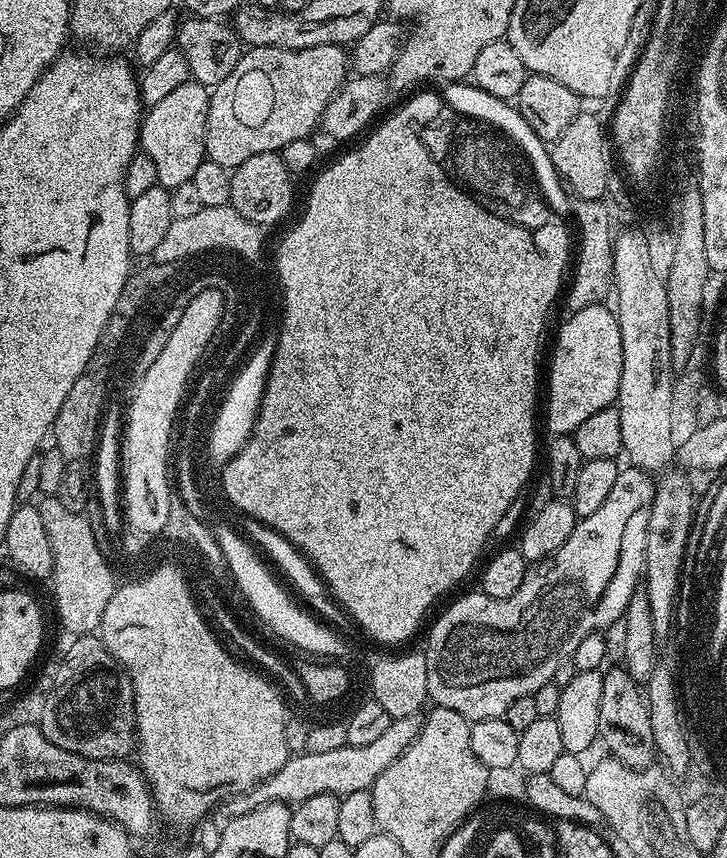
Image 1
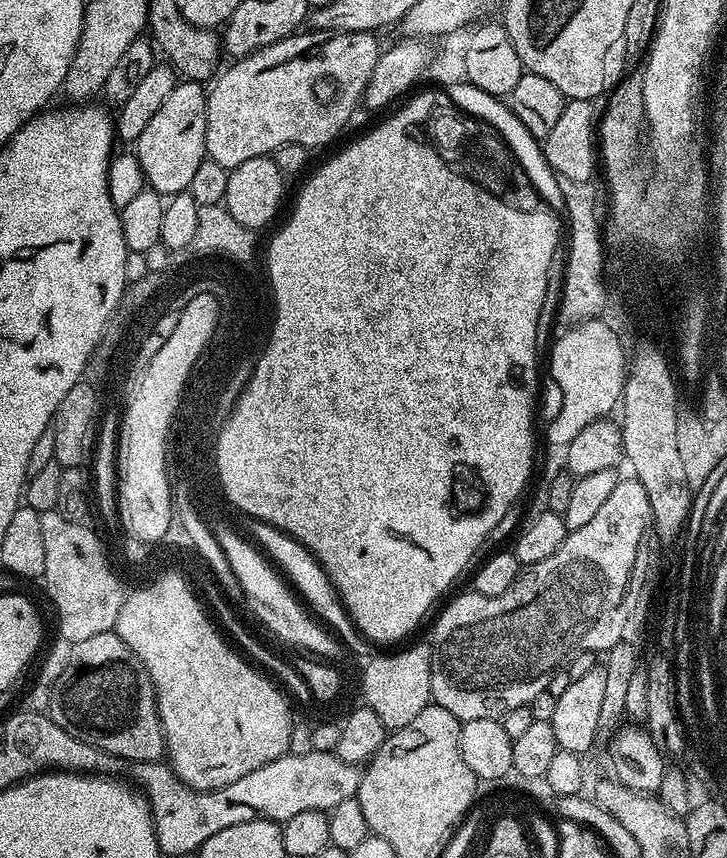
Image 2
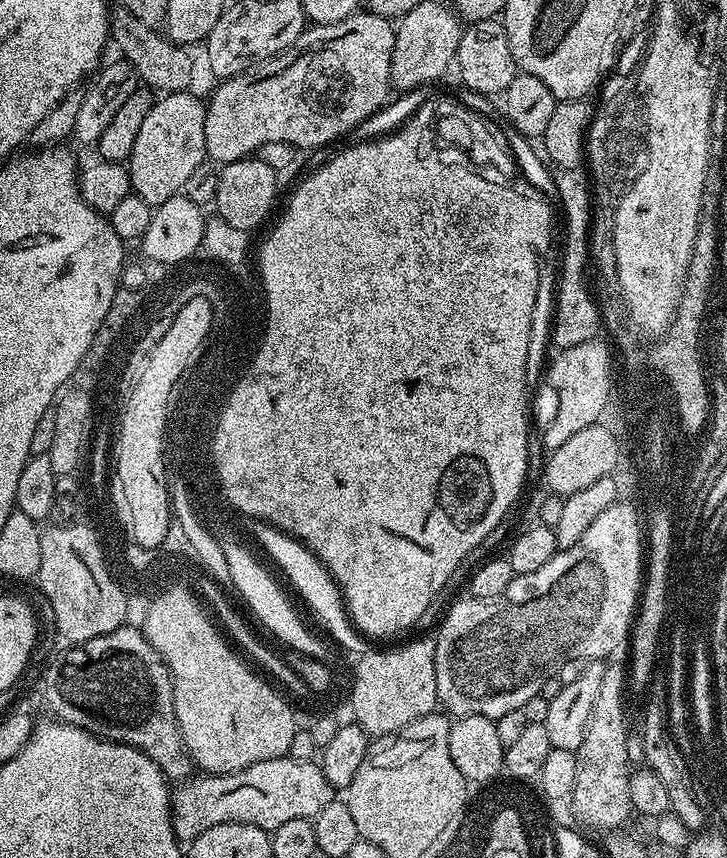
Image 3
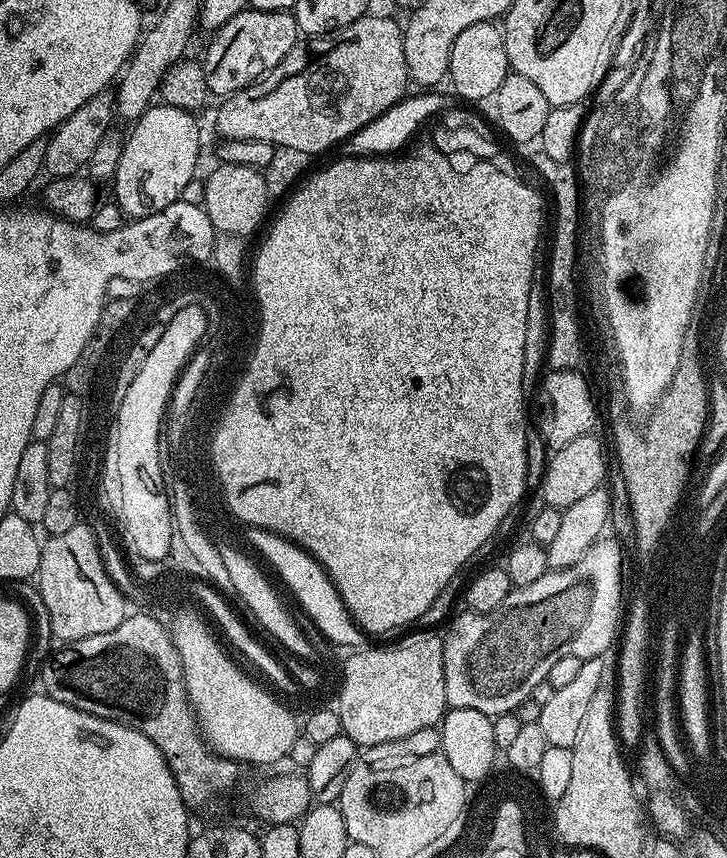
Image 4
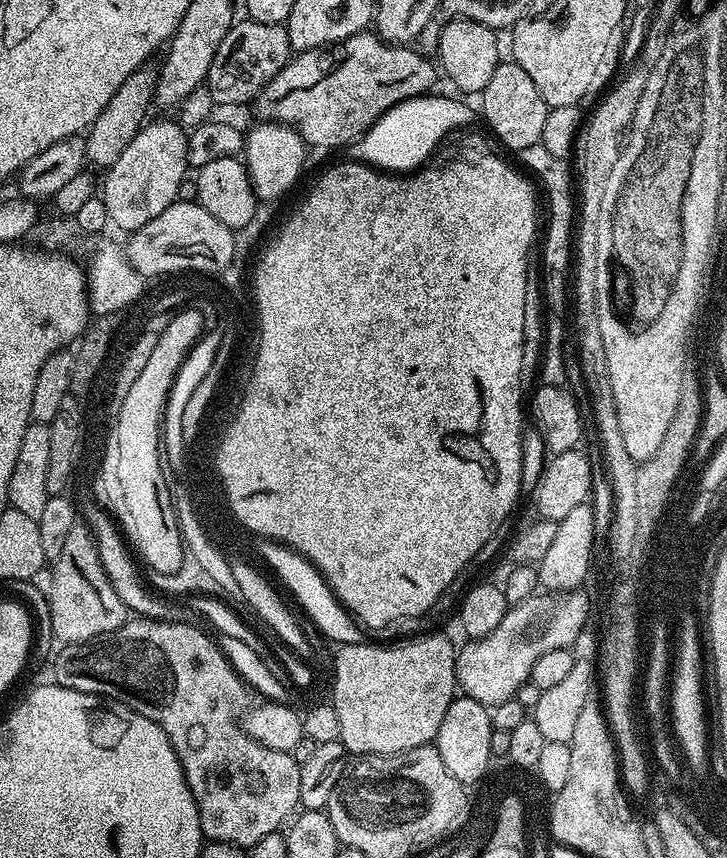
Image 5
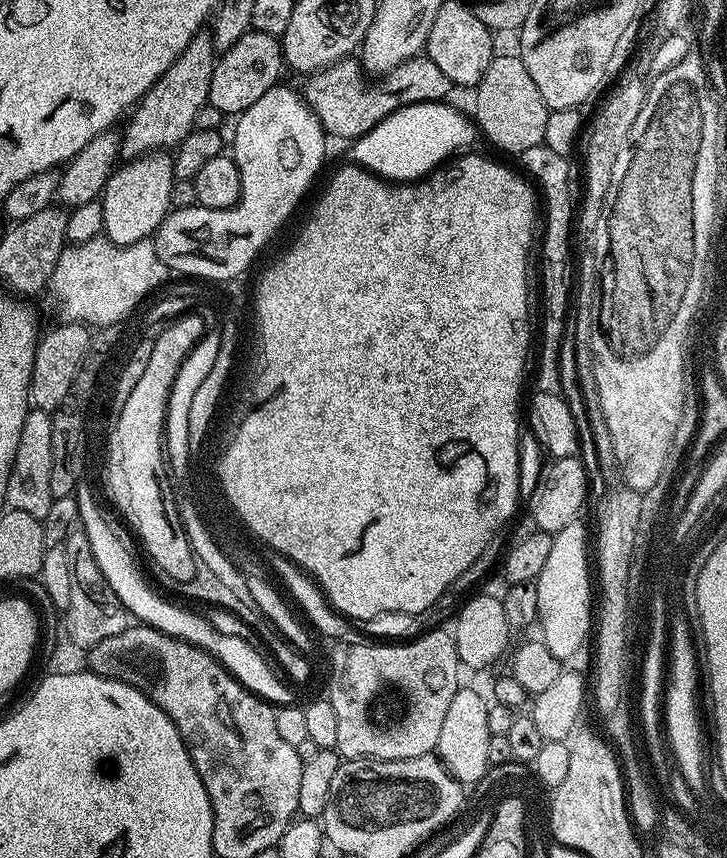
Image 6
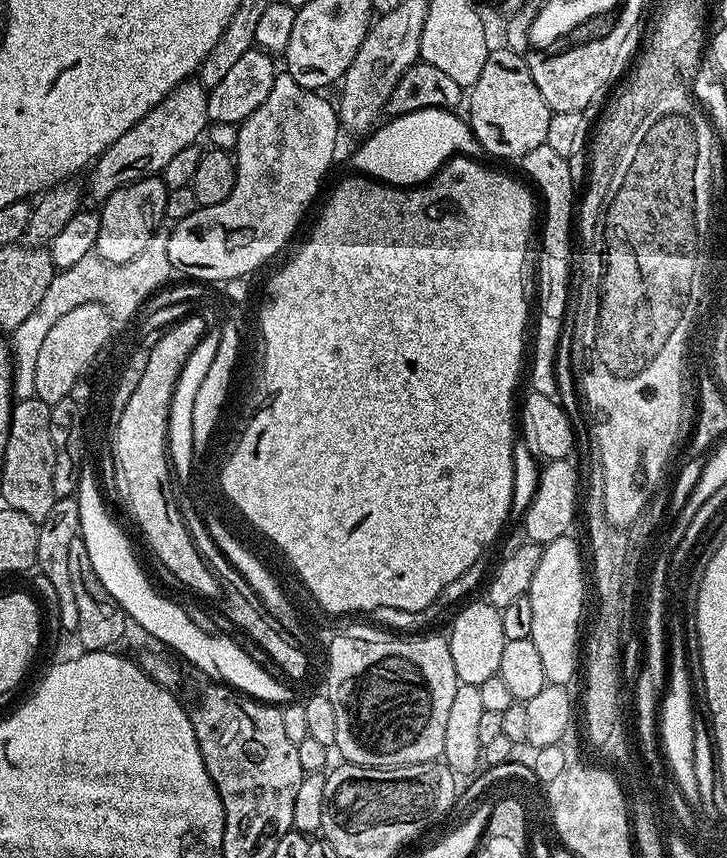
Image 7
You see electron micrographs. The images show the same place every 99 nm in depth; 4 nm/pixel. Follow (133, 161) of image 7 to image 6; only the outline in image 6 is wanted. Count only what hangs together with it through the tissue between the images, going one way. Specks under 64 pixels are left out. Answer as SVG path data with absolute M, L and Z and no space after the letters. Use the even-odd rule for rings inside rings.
M201 30L182 50L182 54L154 82L154 86L139 104L131 109L127 117L128 125L122 128L120 138L120 155L125 161L136 159L137 156L146 156L150 152L175 149L181 144L196 127L195 118L198 112L208 103L210 94L210 78L214 74L214 66L218 59L218 53L212 45L212 37L207 31Z

